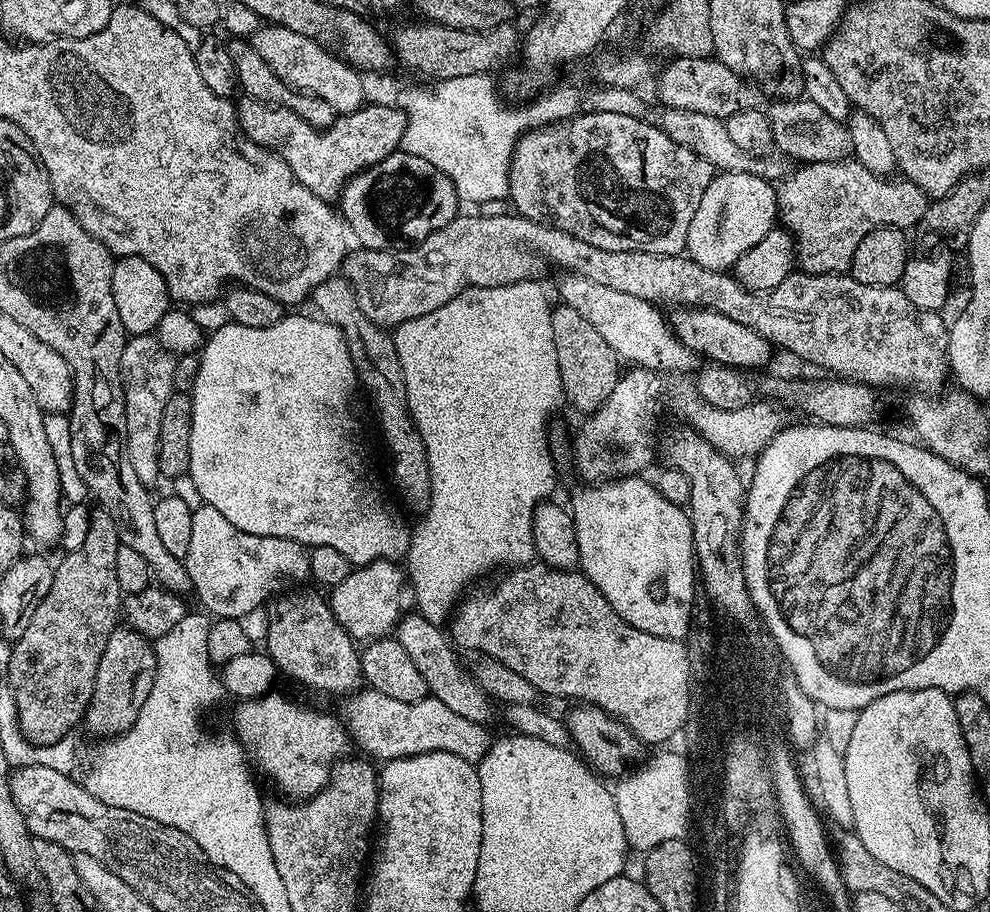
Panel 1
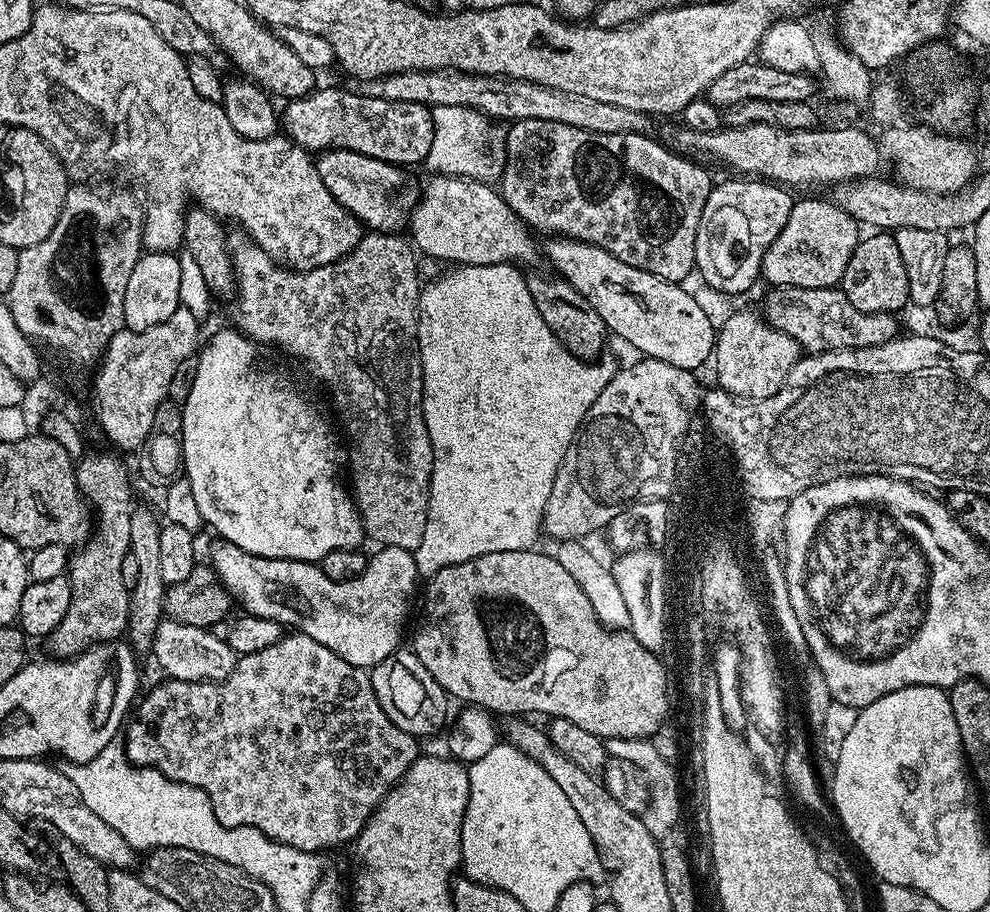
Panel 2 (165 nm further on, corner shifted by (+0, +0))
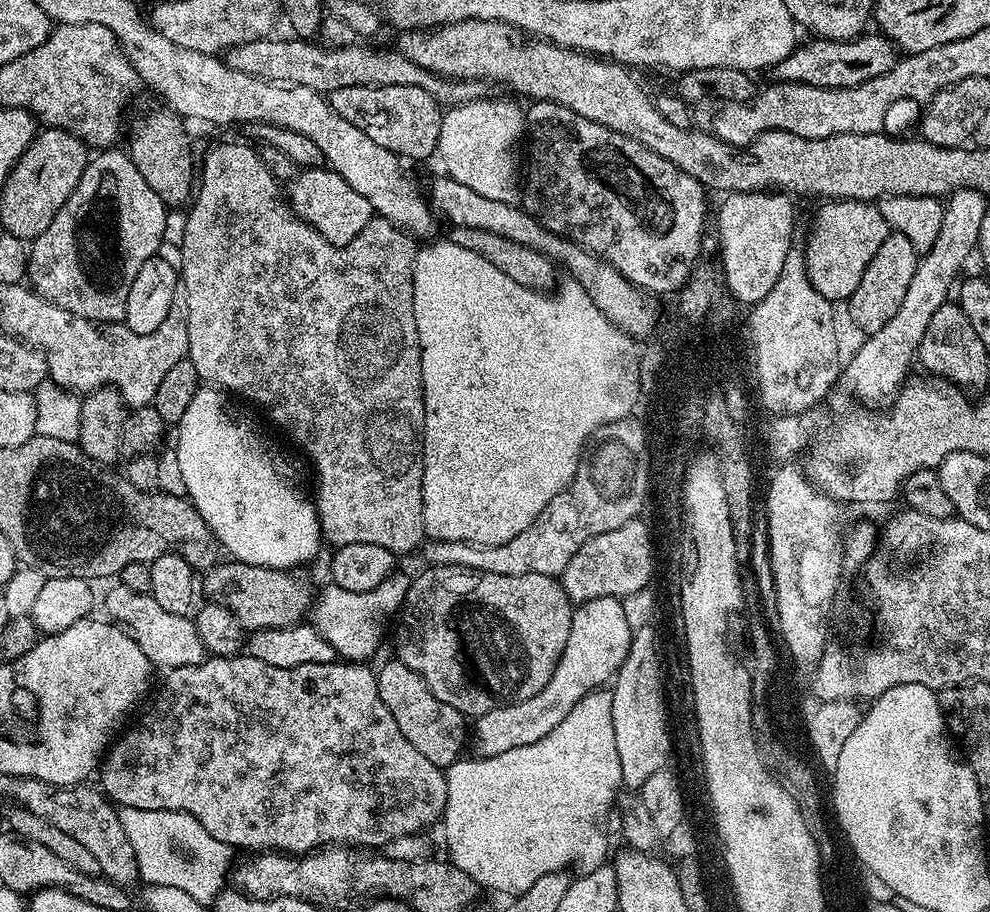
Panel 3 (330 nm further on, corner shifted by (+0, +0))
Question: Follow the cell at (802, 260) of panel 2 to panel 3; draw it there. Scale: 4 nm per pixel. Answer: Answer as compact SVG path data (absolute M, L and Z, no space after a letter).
M834 200L821 205L816 212L812 237L806 243L808 277L822 298L846 302L854 290L858 290L858 282L862 282L870 258L874 258L878 246L886 242L890 229L879 207L867 200Z

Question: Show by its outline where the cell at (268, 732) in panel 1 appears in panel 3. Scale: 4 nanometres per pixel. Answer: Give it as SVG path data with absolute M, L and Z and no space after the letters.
M237 654L209 655L200 664L171 669L165 675L168 677L165 678L152 709L128 733L125 731L103 757L102 767L98 772L98 777L104 783L102 791L120 808L174 810L190 814L198 818L198 822L202 822L202 826L206 826L208 833L218 838L218 842L229 844L233 850L256 848L252 850L275 850L285 854L307 854L325 846L363 846L368 850L376 850L379 849L376 848L379 844L392 844L403 836L412 836L443 817L448 777L445 769L434 766L434 762L423 756L407 740L406 734L398 730L394 714L386 710L378 694L376 672L366 667L368 666L363 663L337 662L283 668L258 662L258 658L247 654Z

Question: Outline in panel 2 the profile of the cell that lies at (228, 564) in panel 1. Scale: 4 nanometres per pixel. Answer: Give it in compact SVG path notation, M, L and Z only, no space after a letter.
M217 541L216 546L212 550L212 554L209 558L210 566L215 570L219 576L219 580L223 583L223 586L229 593L231 593L233 599L244 606L243 611L247 615L260 618L270 618L271 621L277 621L281 624L281 627L298 631L306 634L310 638L314 638L316 642L321 642L322 645L338 654L344 661L350 662L356 668L363 668L365 670L371 669L380 661L384 661L390 653L399 649L400 638L404 630L404 624L408 618L410 612L410 606L414 598L414 592L418 582L420 582L420 575L417 570L417 562L415 553L403 550L401 547L379 547L375 555L372 554L368 559L366 570L358 578L348 579L346 582L334 582L333 579L327 578L320 566L313 561L298 560L298 559L272 559L262 558L261 556L250 554L249 551L242 550L241 547L234 546L233 543L228 541Z

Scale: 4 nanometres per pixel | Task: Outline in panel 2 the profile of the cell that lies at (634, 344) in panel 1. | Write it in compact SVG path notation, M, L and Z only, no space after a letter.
M429 175L428 181L423 181L420 199L412 212L410 221L410 240L421 253L433 256L436 260L453 260L456 266L465 264L503 264L505 262L517 266L532 264L538 256L538 240L533 229L510 210L504 197L492 184L483 184L480 180L471 180L465 176Z

